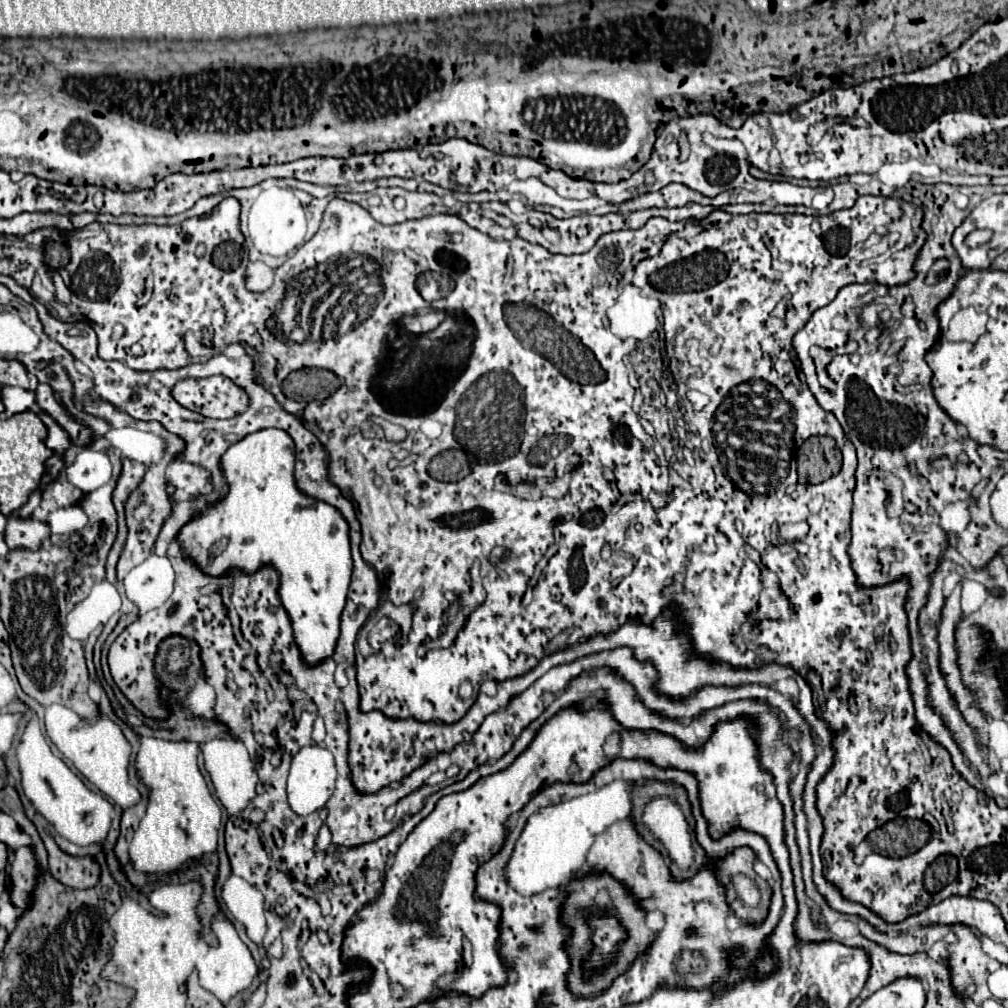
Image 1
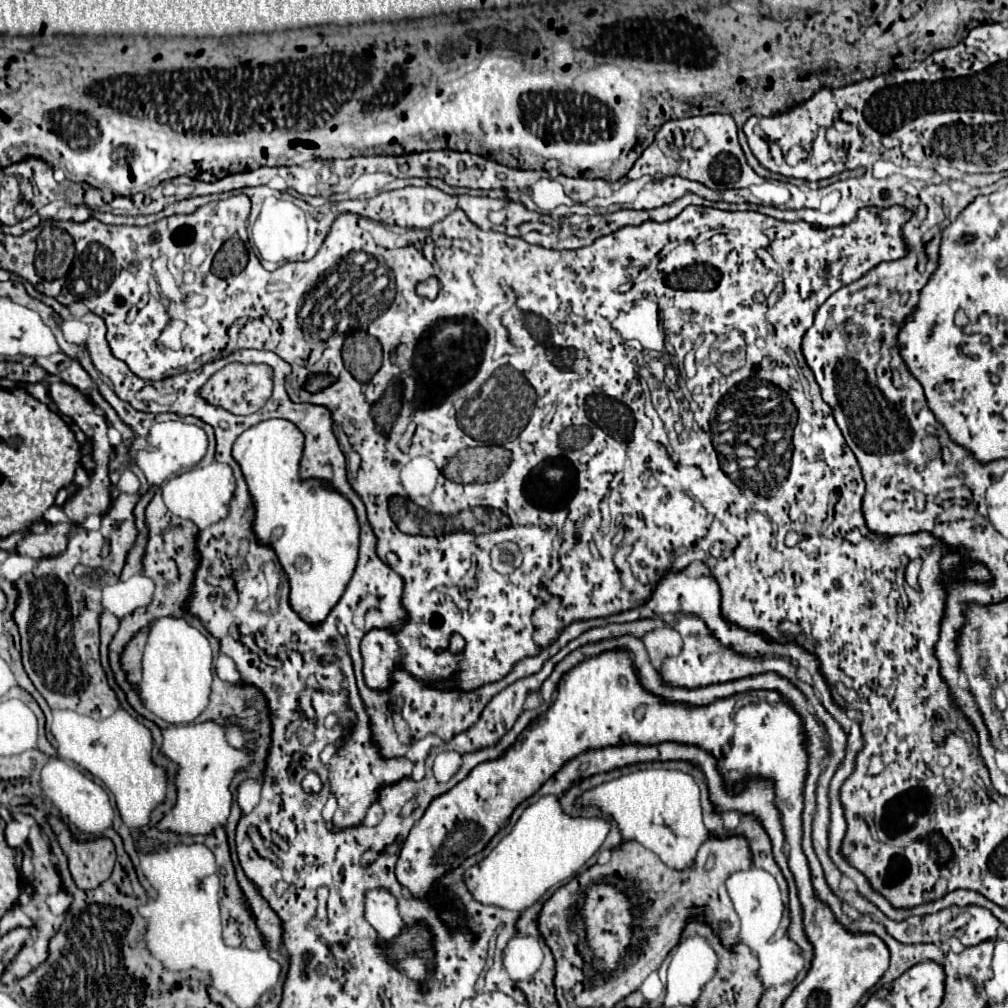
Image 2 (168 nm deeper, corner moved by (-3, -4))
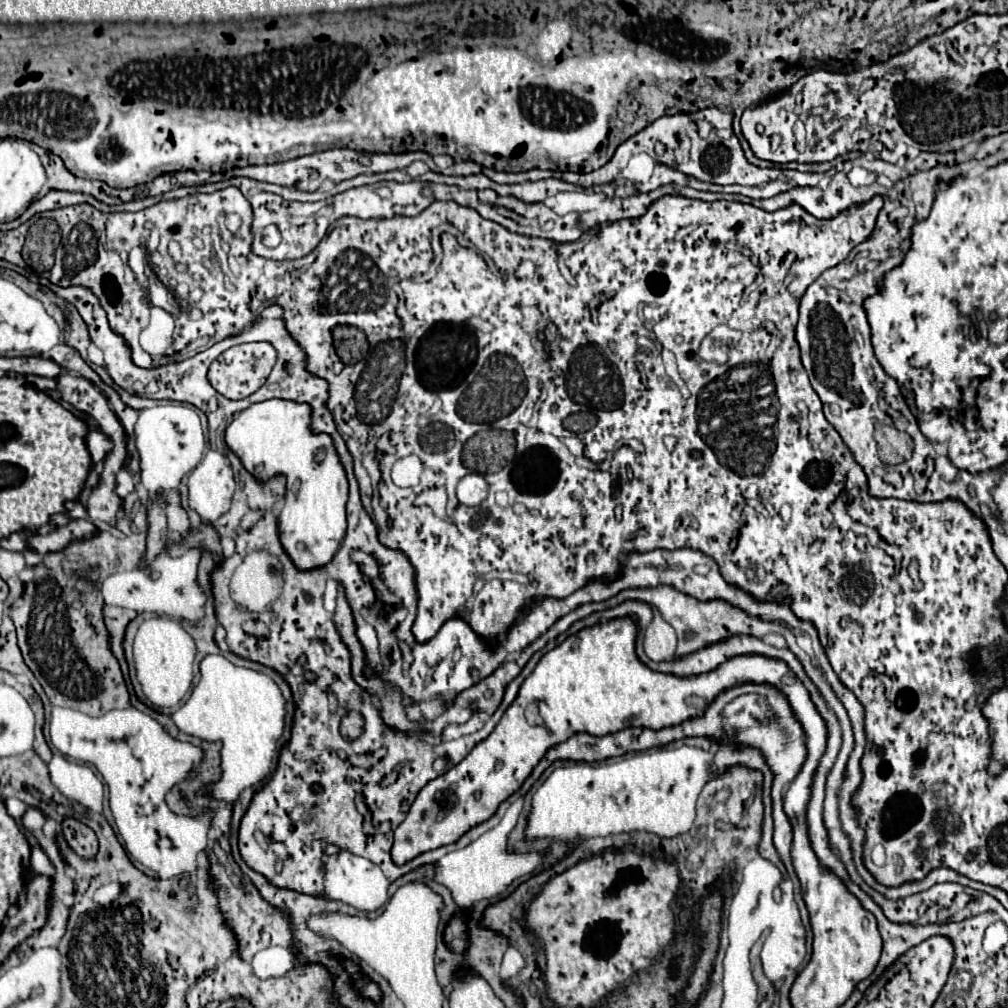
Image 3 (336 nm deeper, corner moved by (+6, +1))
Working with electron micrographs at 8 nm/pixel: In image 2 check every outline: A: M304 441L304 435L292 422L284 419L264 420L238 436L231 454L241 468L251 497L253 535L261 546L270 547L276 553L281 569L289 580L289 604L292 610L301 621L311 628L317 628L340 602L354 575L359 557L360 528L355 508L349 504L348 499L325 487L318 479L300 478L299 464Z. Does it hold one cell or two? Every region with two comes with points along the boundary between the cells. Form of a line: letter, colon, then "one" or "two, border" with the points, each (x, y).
A: one

